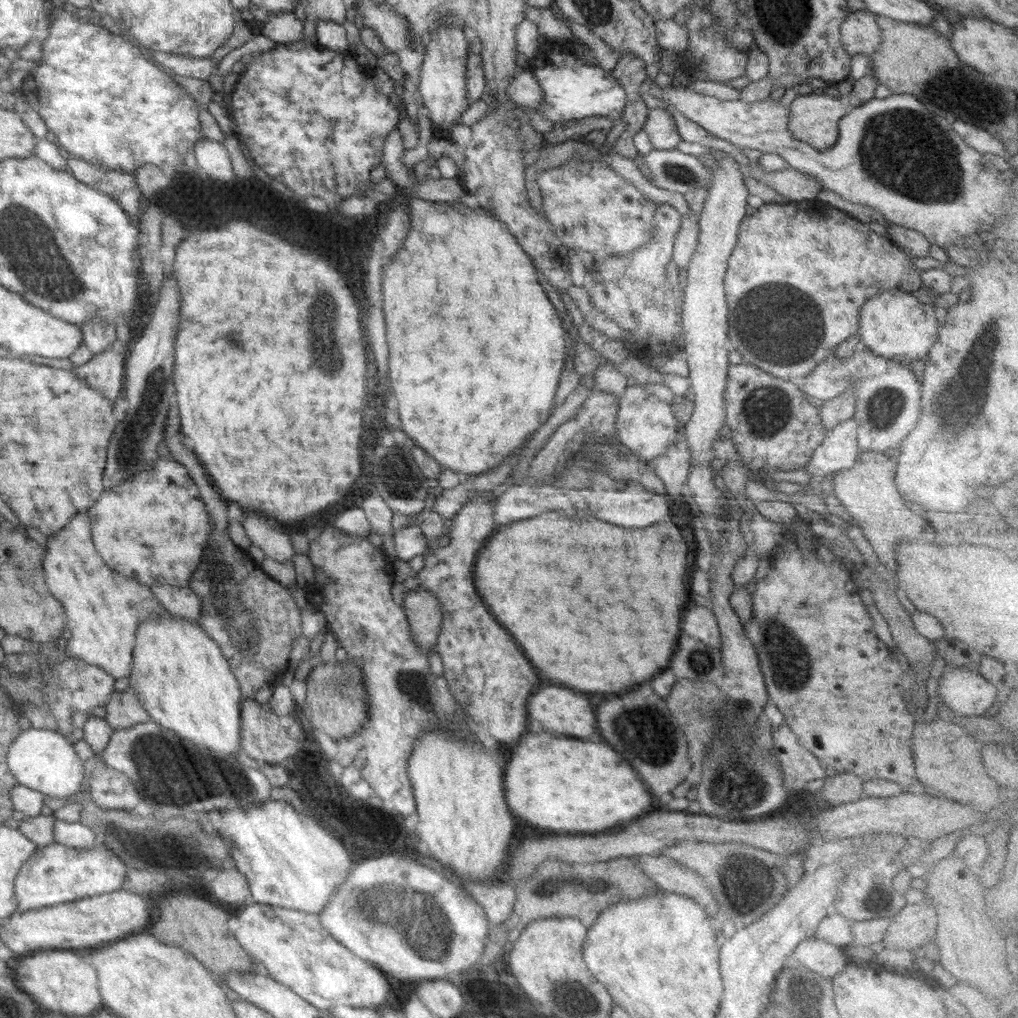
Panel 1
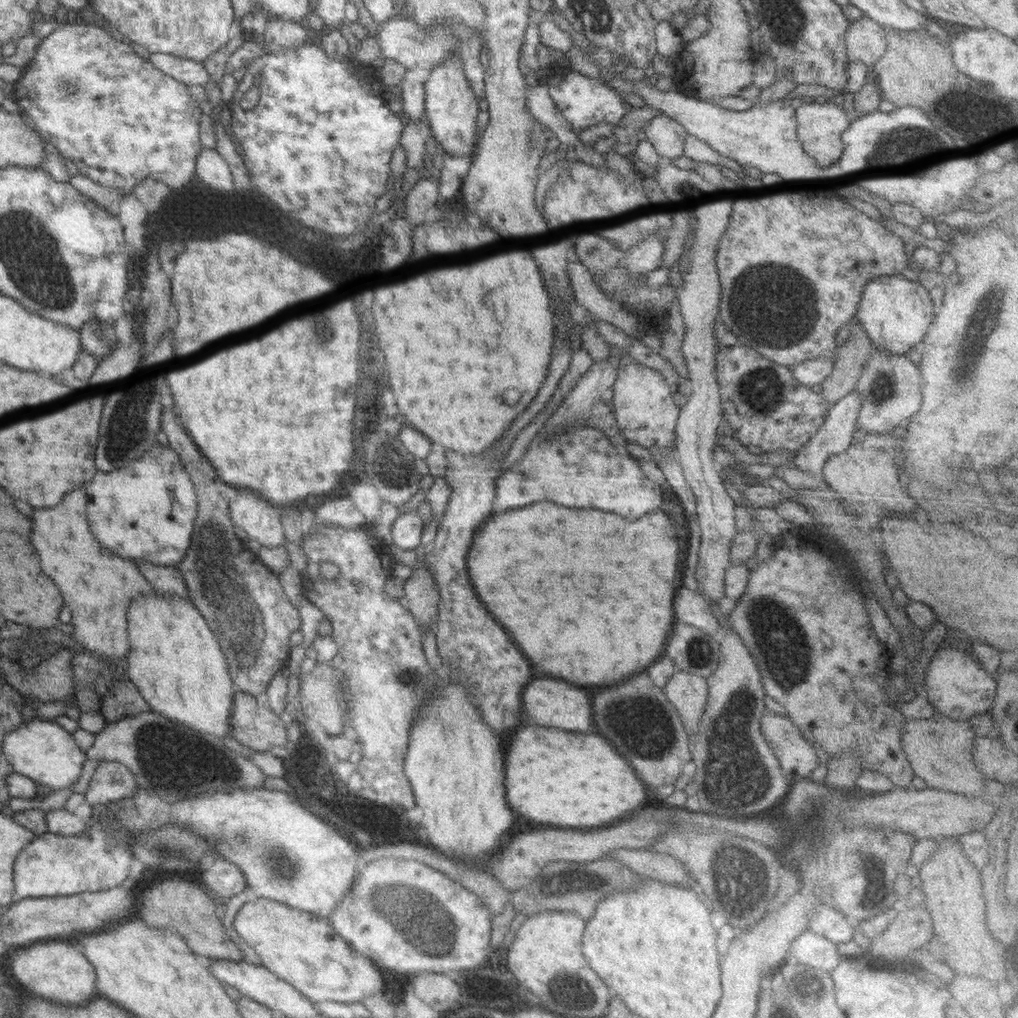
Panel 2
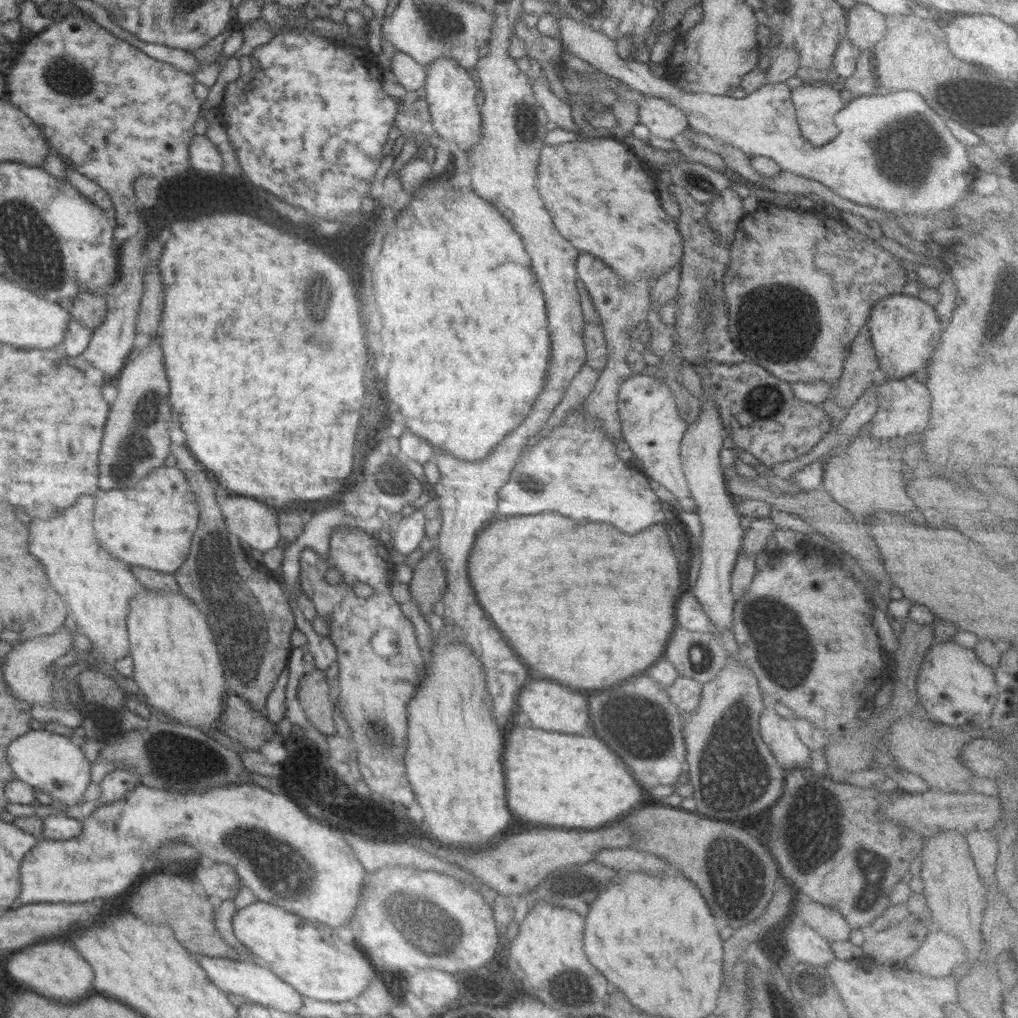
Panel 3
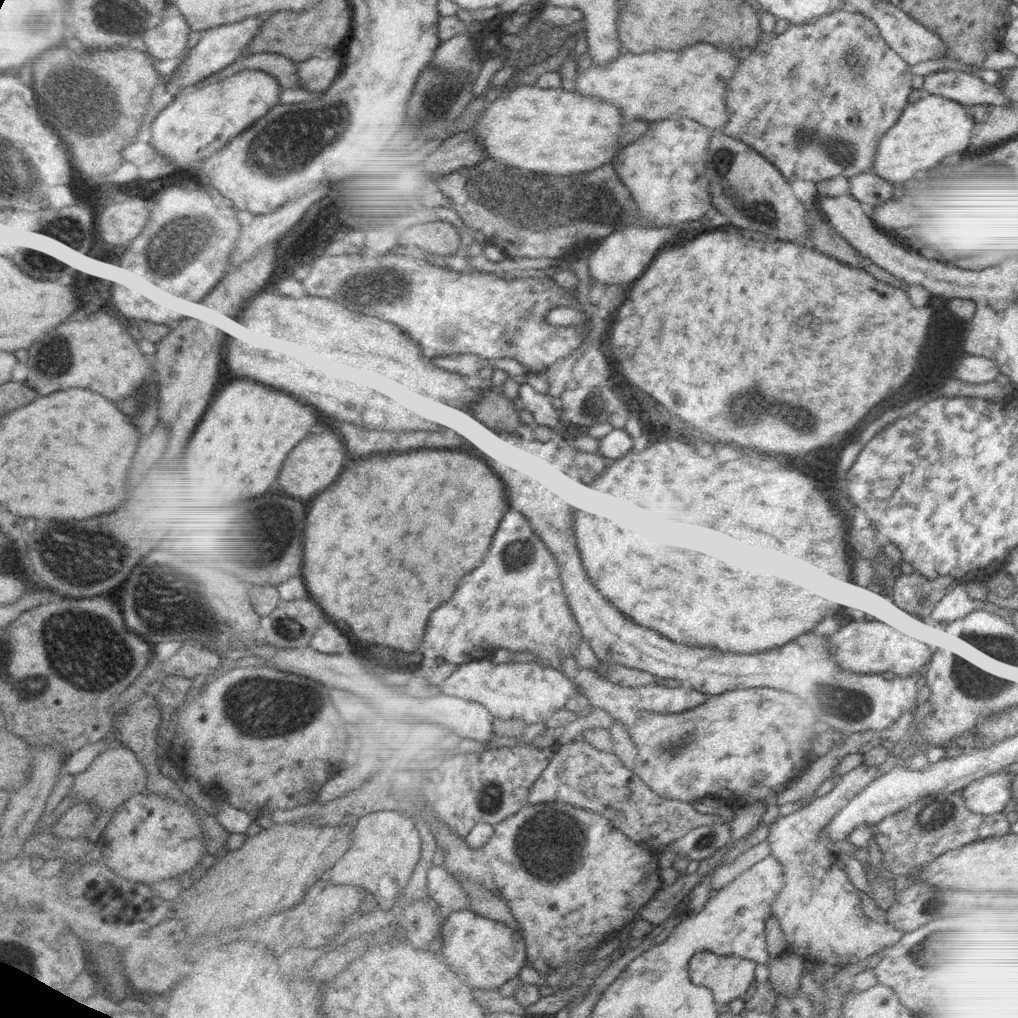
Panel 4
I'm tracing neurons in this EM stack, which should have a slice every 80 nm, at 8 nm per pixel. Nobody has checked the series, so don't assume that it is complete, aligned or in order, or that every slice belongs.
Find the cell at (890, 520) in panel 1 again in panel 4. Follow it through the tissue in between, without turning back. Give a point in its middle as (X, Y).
(385, 848)

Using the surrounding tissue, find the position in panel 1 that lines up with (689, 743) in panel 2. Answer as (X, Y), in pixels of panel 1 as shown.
(690, 747)

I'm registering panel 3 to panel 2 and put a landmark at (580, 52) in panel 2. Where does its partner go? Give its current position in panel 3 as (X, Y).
(577, 42)

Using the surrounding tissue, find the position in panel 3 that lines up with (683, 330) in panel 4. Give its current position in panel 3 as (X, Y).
(286, 433)

